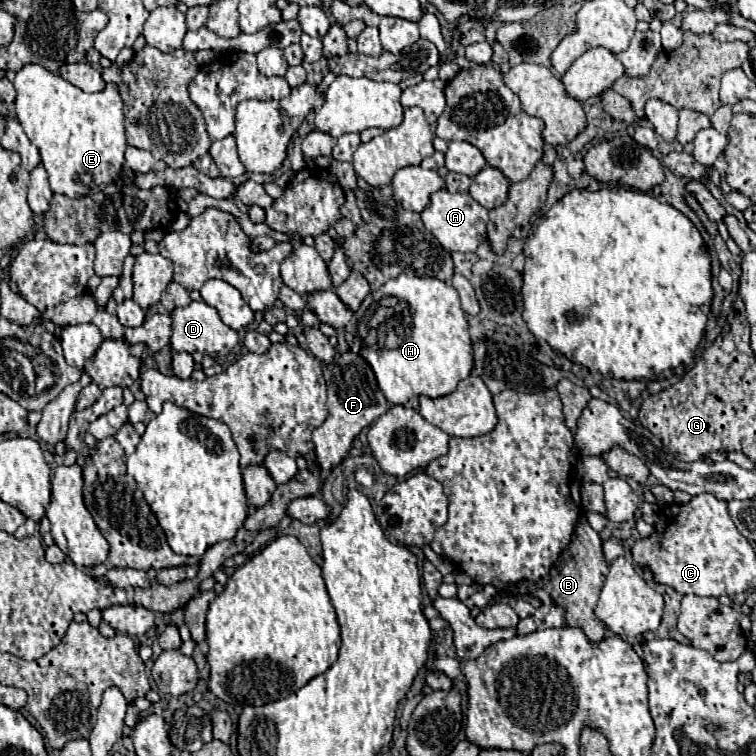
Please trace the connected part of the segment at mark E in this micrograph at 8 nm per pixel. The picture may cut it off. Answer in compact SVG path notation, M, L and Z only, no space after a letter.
M25 64L17 72L13 84L17 90L17 120L31 144L39 148L55 194L65 194L69 198L89 196L119 178L127 140L121 96L113 84L101 92L87 94L39 64Z

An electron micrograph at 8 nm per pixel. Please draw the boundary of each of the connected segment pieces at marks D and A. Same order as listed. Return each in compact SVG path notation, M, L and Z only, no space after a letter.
M191 302L185 308L175 308L171 312L171 320L173 320L173 324L171 324L171 328L173 328L171 348L173 348L173 352L189 352L189 354L193 354L197 350L199 354L217 358L217 356L229 354L231 348L239 342L237 332L231 330L229 326L225 326L221 322L217 310L207 306L205 302Z
M443 188L443 190L437 190L431 194L429 206L421 212L421 220L423 220L425 228L439 240L439 244L445 250L466 253L477 250L479 242L483 240L489 216L487 216L487 210L481 204L477 204L469 194L461 194L461 192L451 194Z

